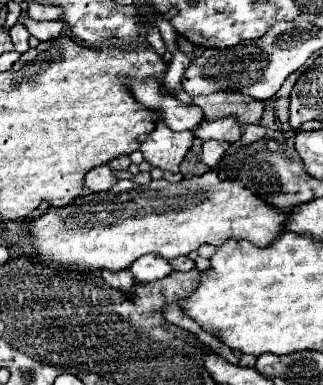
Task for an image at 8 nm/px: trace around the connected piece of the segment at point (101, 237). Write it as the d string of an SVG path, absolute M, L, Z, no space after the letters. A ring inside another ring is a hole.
M209 170L203 176L183 178L173 184L167 180L153 180L151 184L135 184L131 180L119 180L111 190L101 194L87 194L69 204L67 208L51 208L41 218L29 222L31 232L31 252L33 258L45 264L61 264L61 266L79 266L87 270L107 268L113 272L125 270L143 254L159 254L167 260L177 256L187 256L195 252L203 244L221 246L229 238L243 238L253 242L259 248L269 246L283 230L285 230L287 214L279 208L271 208L269 202L257 198L251 190L247 190L239 180L219 178L219 172Z

